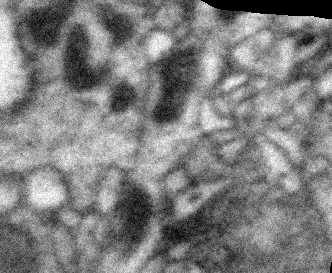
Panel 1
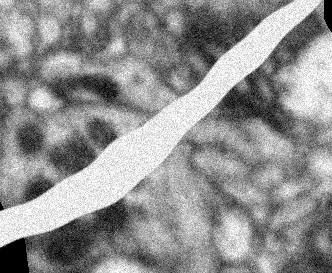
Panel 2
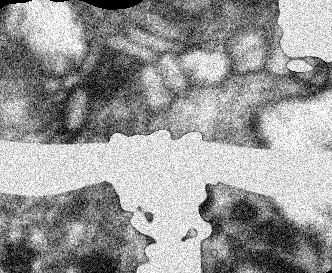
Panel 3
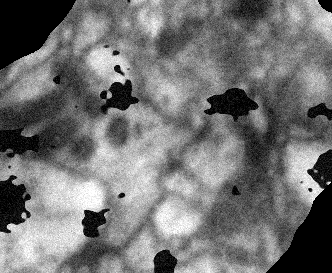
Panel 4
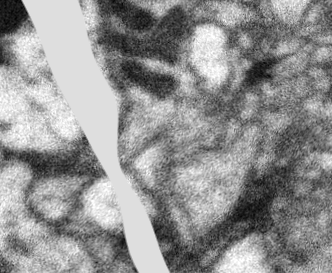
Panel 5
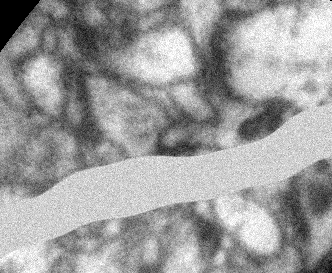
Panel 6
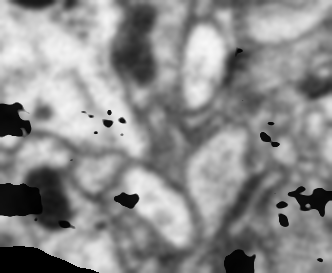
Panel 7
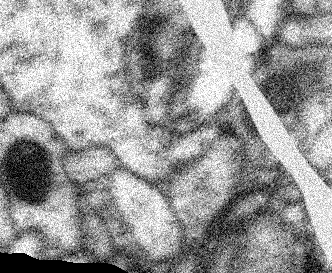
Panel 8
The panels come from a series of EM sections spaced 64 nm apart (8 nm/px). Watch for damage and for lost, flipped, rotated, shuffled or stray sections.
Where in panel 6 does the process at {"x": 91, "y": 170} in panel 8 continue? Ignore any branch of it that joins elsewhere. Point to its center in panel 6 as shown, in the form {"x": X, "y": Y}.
{"x": 200, "y": 10}

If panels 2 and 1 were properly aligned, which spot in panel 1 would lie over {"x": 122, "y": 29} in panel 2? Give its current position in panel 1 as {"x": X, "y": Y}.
{"x": 232, "y": 130}

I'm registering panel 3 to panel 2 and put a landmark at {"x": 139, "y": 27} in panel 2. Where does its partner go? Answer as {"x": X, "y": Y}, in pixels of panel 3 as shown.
{"x": 84, "y": 232}

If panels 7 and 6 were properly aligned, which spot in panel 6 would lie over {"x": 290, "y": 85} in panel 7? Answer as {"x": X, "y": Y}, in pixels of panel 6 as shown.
{"x": 164, "y": 262}

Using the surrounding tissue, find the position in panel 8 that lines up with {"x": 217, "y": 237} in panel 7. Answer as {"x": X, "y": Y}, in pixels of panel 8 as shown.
{"x": 191, "y": 242}

